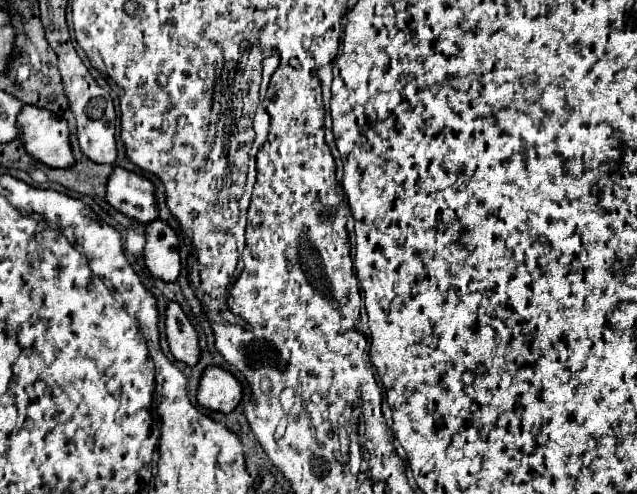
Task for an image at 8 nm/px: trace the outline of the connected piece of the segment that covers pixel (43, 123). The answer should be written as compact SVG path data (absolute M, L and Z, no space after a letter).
M24 106L18 116L22 142L26 150L50 168L74 166L74 152L70 146L68 122L50 110Z

